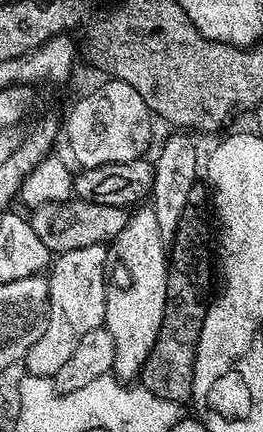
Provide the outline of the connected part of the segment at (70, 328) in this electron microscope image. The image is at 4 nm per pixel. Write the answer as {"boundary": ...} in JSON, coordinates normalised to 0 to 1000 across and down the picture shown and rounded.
{"boundary":[[[407,567],[346,569],[342,574],[281,574],[281,583],[209,590],[183,646],[183,706],[175,743],[125,789],[118,806],[84,831],[103,863],[125,875],[198,875],[266,833],[266,815],[297,806],[297,787],[327,778],[327,769],[384,762],[395,750],[403,694],[418,655],[395,646],[395,613],[411,606]]]}

